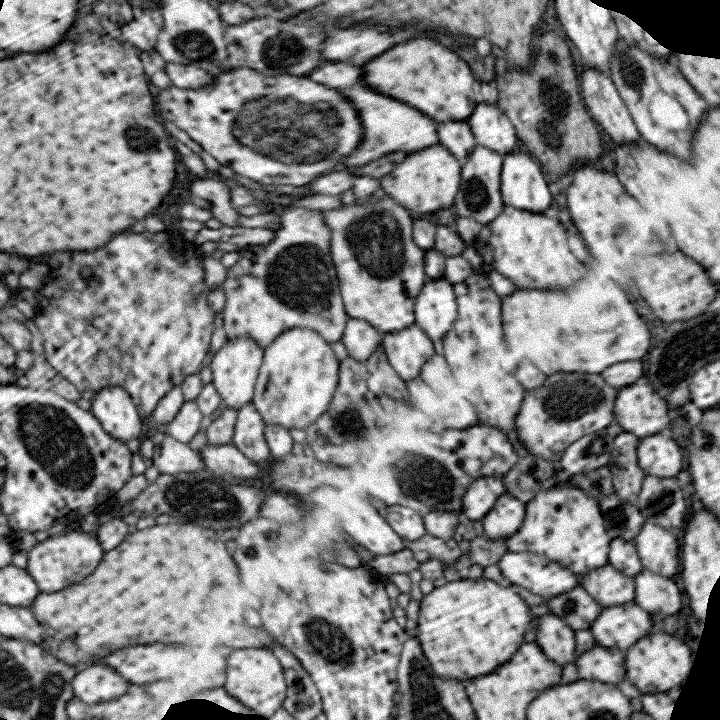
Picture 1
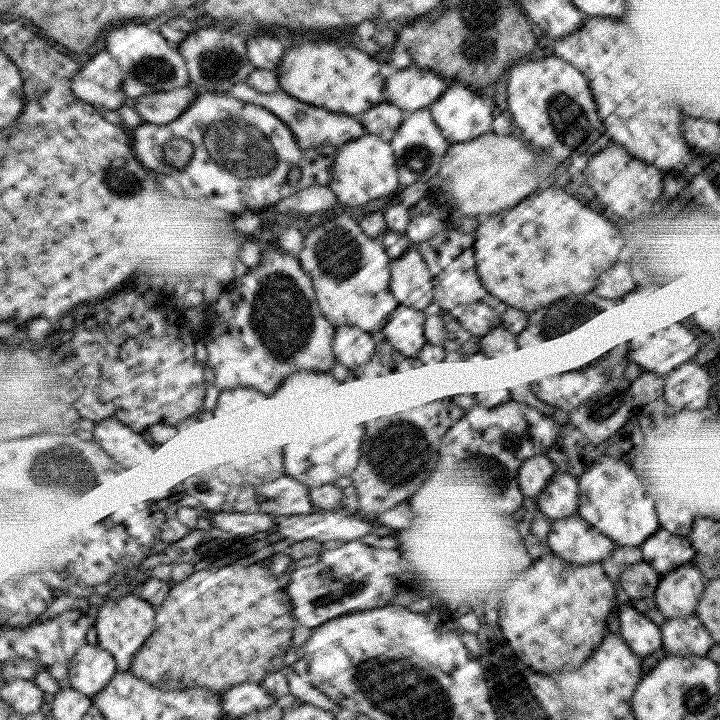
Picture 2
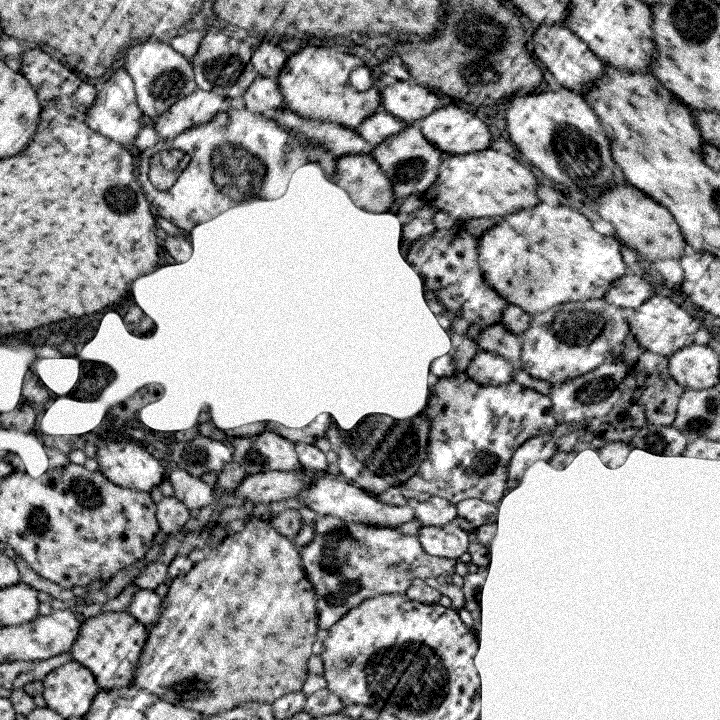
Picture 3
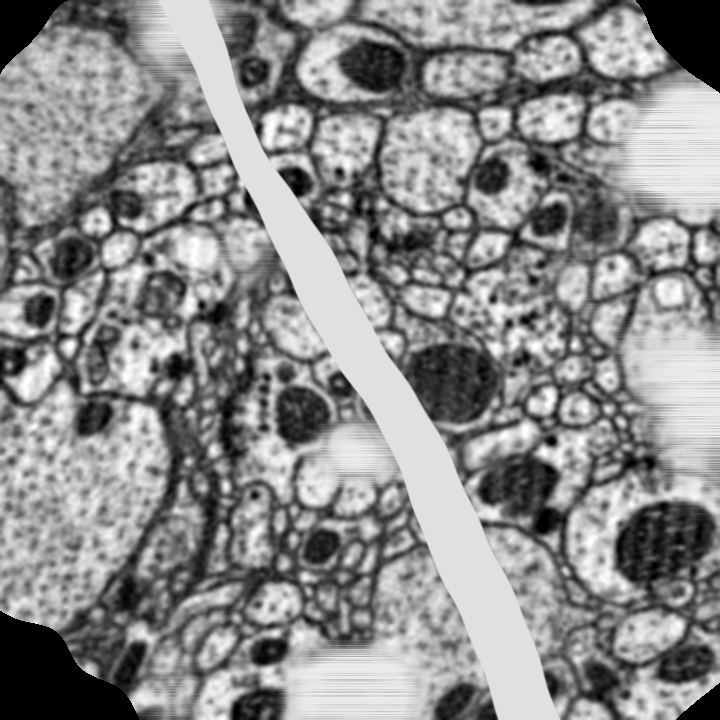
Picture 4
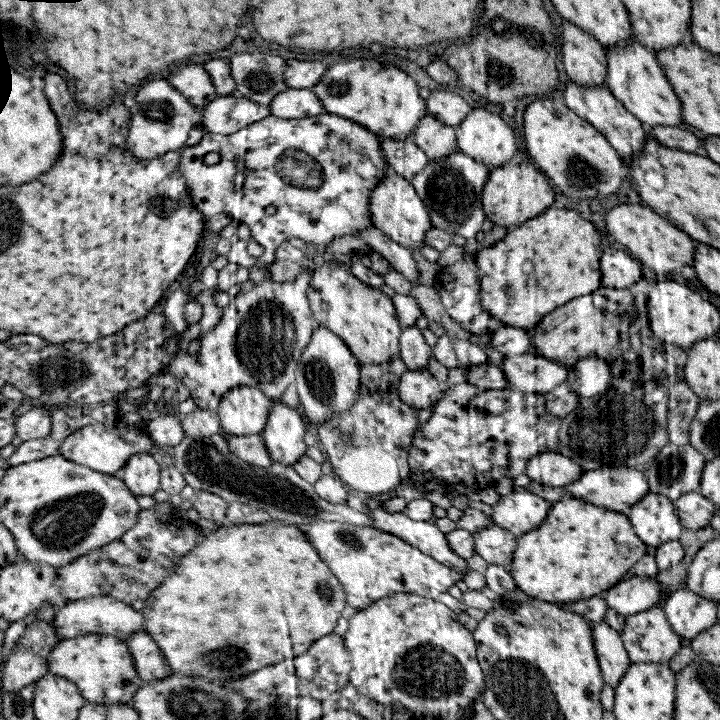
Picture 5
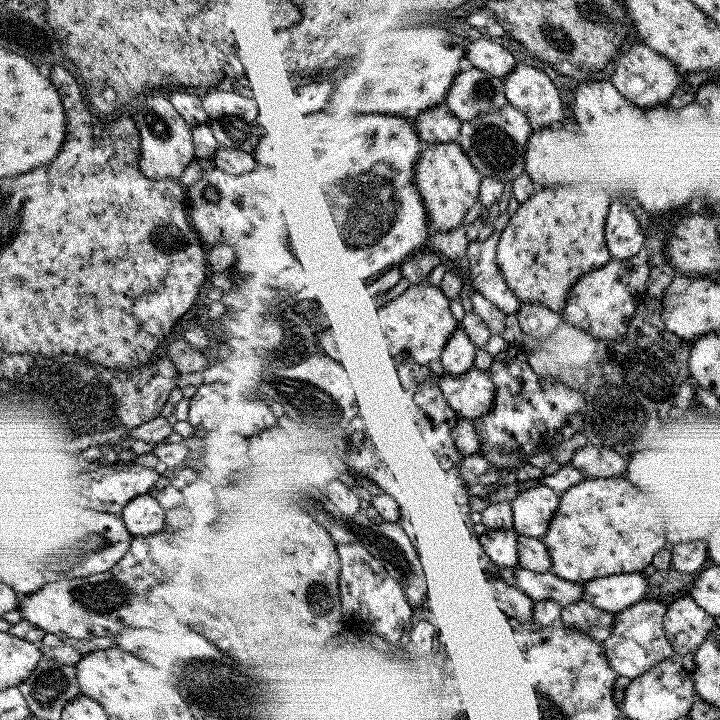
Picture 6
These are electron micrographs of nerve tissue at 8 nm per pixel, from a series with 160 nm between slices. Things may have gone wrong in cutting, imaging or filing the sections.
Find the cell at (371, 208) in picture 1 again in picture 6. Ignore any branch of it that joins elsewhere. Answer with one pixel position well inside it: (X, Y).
(415, 325)

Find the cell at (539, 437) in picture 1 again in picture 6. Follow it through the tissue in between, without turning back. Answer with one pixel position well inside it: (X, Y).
(602, 305)

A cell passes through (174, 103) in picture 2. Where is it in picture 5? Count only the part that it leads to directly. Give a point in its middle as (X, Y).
(228, 115)

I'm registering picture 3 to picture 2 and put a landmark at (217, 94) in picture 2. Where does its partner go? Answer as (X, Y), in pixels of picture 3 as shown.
(211, 99)

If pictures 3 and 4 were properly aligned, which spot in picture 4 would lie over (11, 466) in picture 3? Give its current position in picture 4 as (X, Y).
(185, 690)

